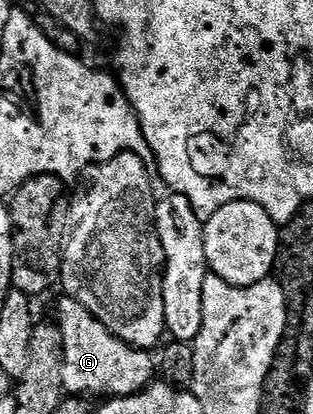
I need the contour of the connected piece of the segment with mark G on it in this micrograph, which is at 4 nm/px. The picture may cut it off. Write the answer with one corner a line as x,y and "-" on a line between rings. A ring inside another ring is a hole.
64,295
59,304
57,323
63,339
61,382
64,393
80,398
132,396
146,388
157,376
157,360
150,351
132,348
119,340
81,302

